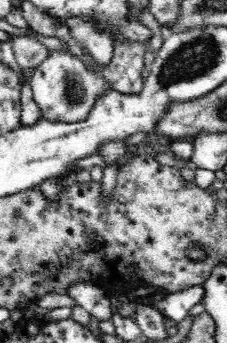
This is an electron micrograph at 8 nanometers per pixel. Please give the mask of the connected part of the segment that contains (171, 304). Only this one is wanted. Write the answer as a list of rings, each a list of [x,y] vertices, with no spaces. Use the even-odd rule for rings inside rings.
[[[193,285],[184,291],[169,293],[168,298],[155,304],[153,309],[158,310],[164,317],[181,322],[195,305],[205,302],[204,295],[206,295],[204,286]]]

